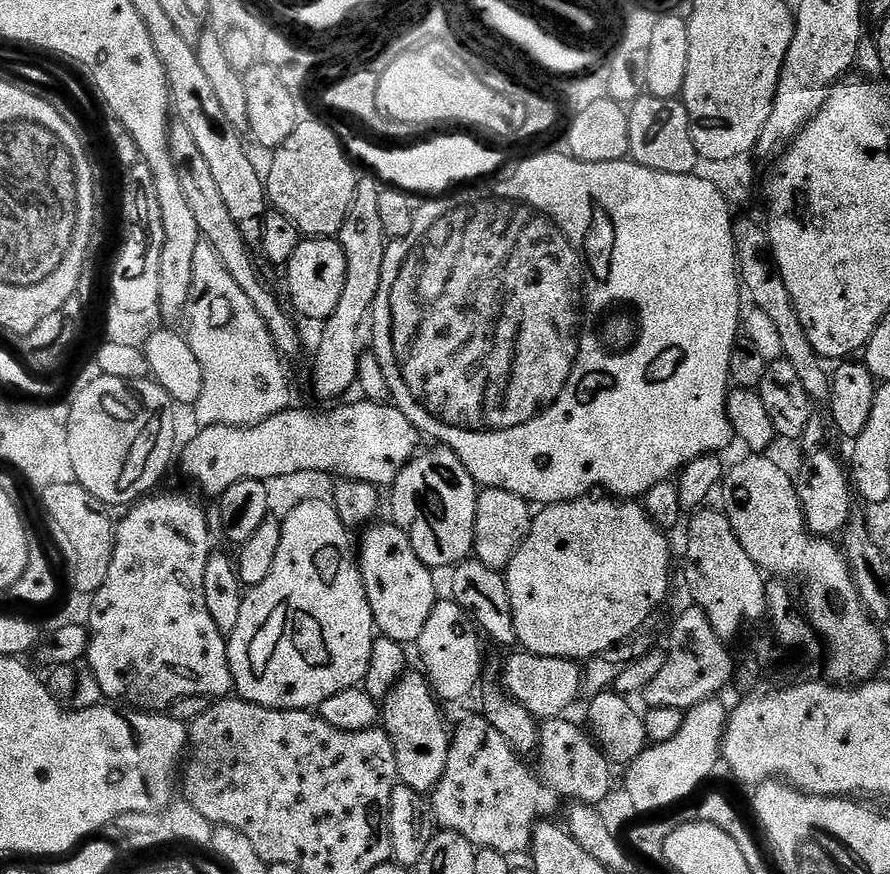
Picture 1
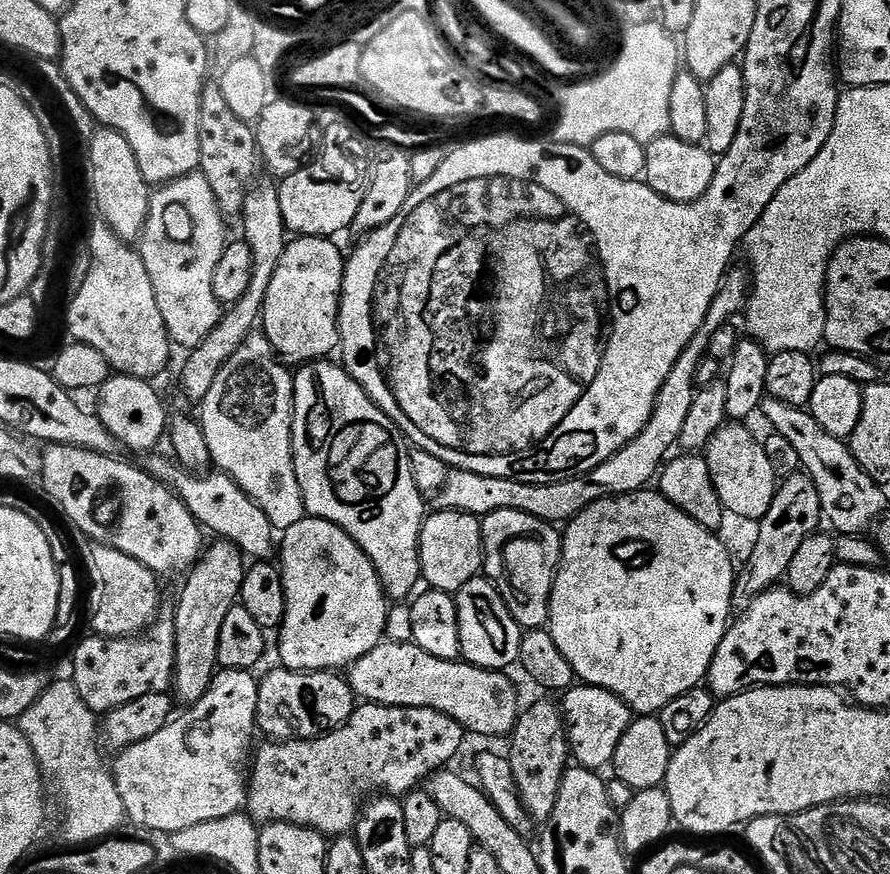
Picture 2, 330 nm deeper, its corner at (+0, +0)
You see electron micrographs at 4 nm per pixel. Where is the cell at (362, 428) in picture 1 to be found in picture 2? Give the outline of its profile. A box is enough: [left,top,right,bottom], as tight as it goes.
[434,267,749,526]

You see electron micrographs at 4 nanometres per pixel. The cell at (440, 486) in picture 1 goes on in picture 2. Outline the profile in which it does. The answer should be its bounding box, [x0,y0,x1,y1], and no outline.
[420,510,484,593]

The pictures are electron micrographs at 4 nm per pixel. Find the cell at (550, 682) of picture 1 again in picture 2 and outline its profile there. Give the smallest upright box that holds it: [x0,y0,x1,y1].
[346,642,522,737]

